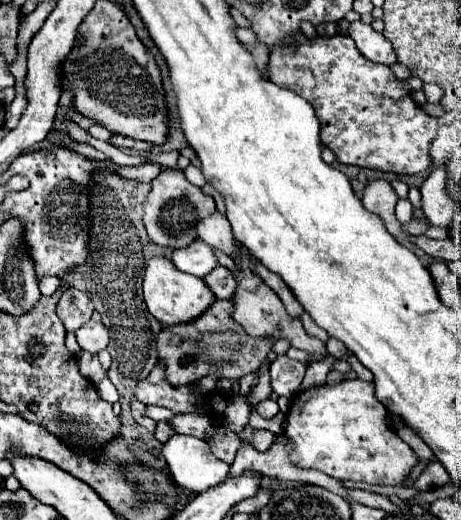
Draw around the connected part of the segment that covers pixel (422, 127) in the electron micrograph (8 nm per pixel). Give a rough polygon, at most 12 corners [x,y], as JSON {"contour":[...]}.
{"contour":[[349,35],[271,47],[339,163],[429,169],[437,119]]}

